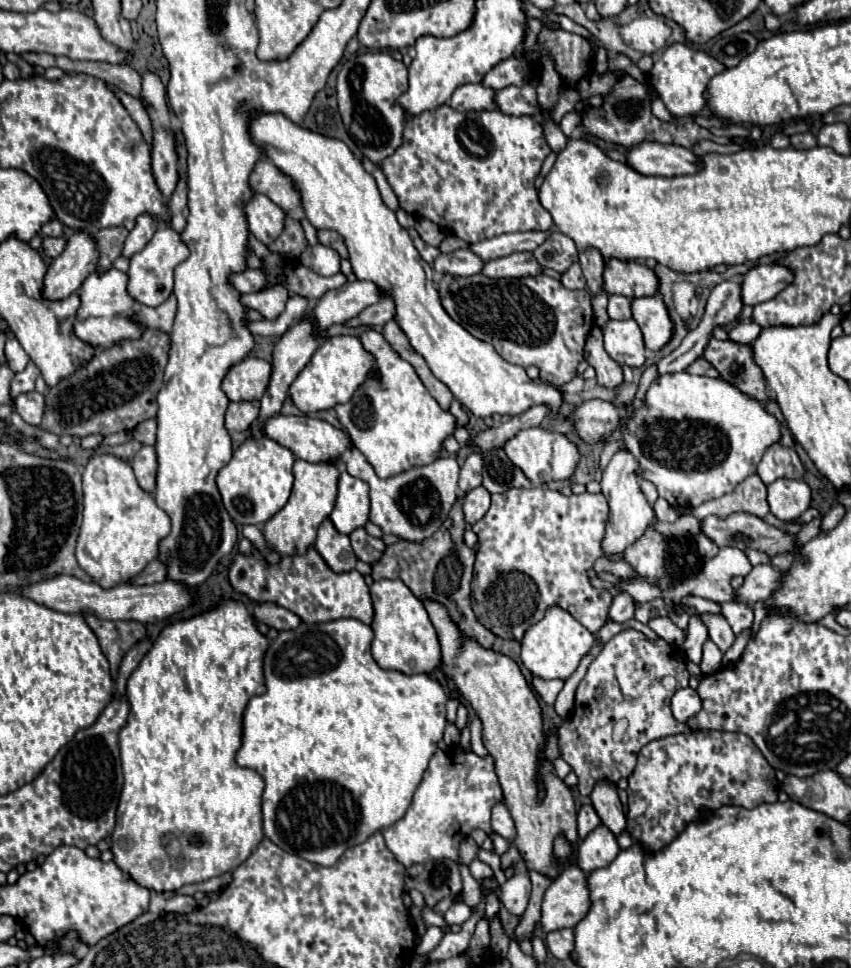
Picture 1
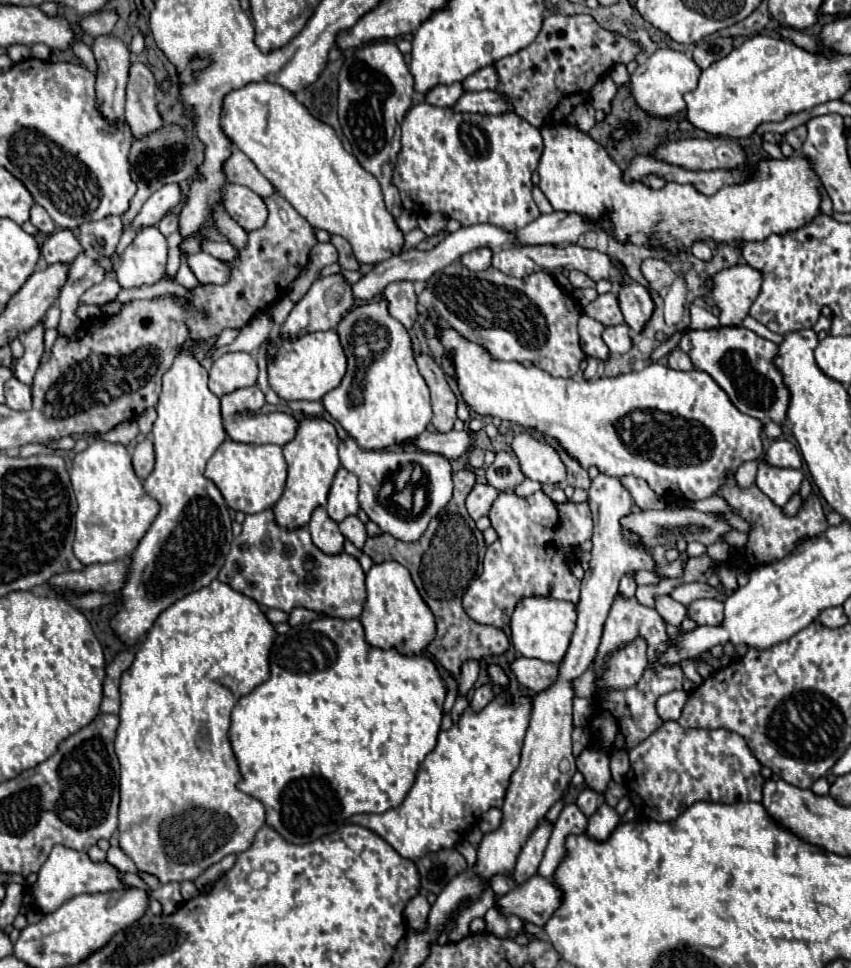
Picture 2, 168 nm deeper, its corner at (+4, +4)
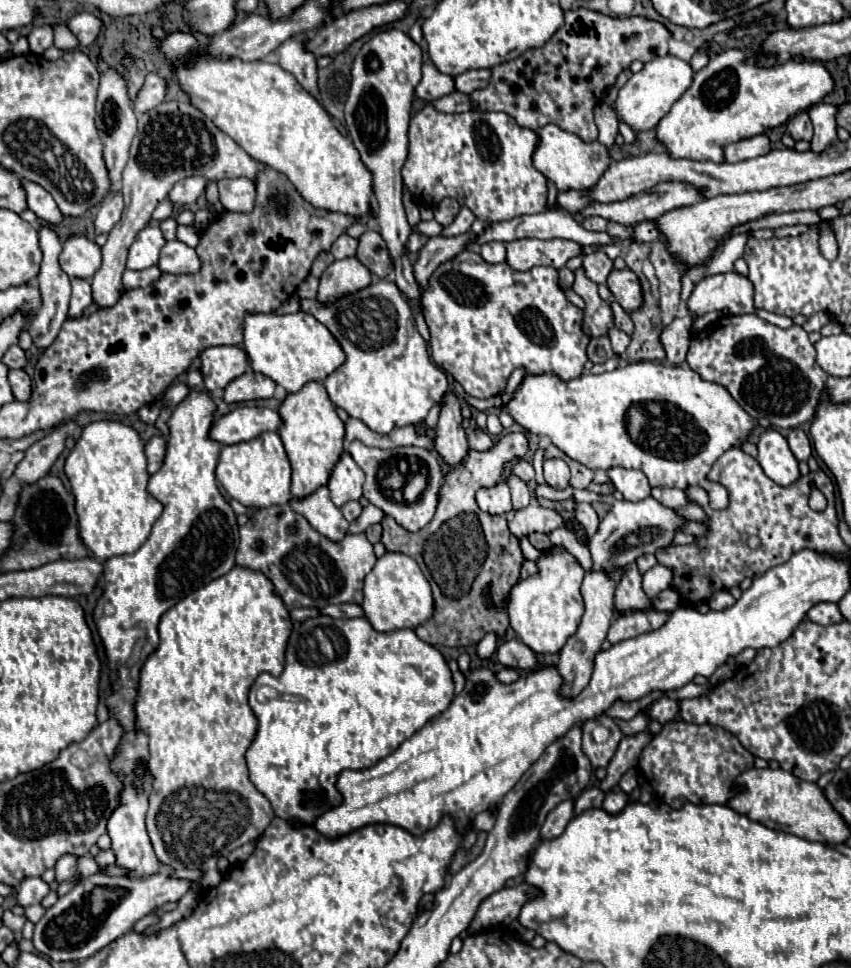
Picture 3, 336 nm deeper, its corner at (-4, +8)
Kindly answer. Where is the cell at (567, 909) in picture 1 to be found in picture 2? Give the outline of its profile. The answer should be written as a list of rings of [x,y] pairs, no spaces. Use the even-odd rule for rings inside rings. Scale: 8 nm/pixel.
[[[535,874],[527,882],[517,884],[513,890],[501,896],[495,902],[495,908],[505,916],[515,914],[525,922],[543,926],[559,908],[559,904],[561,904],[559,888],[549,878]]]

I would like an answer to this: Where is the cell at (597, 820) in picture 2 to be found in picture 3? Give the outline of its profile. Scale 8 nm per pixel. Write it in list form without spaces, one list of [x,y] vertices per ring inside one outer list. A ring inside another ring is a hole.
[[[609,792],[603,800],[603,810],[607,814],[619,814],[627,806],[627,794],[625,792]]]

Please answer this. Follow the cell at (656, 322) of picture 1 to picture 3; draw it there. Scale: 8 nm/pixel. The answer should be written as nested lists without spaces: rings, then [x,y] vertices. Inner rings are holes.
[[[611,270],[607,286],[613,292],[613,298],[623,306],[625,312],[631,314],[643,306],[643,288],[641,288],[641,280],[635,272]]]

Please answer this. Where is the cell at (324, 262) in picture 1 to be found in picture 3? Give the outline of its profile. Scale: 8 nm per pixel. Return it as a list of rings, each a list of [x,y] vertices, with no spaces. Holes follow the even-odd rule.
[[[341,234],[337,240],[335,240],[335,244],[333,244],[333,248],[331,248],[331,254],[333,256],[355,256],[355,252],[357,252],[357,240],[355,238],[349,238],[347,234]]]

